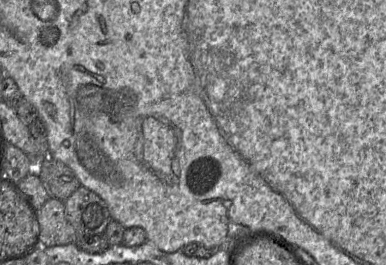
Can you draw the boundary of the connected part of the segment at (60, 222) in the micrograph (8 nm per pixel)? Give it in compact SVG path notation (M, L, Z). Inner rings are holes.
M55 197L36 210L41 246L66 245L76 239L76 231L65 217L64 201Z

